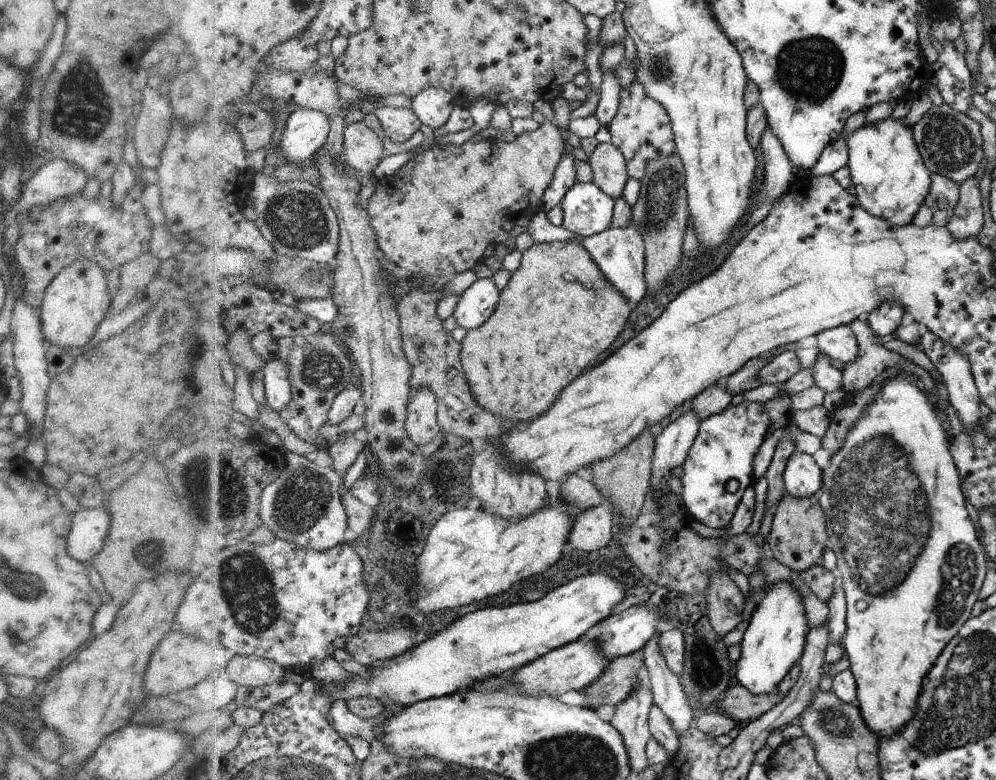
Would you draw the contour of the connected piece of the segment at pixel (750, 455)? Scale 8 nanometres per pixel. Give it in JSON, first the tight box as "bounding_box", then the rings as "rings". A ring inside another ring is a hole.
{"bounding_box":[680,400,770,528],"rings":[[[748,400],[730,404],[720,414],[712,414],[699,421],[698,435],[688,450],[686,460],[680,464],[684,473],[680,478],[683,502],[687,512],[698,523],[710,528],[724,528],[730,524],[744,490],[752,484],[754,456],[770,428],[770,418],[760,404],[762,402]]]}

